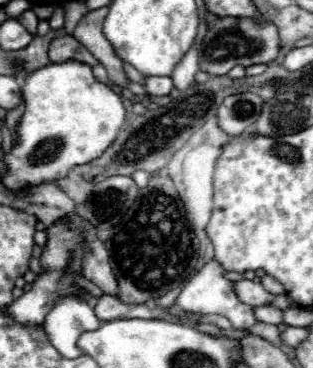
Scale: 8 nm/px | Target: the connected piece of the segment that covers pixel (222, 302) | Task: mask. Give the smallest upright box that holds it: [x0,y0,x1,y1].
[177,261,255,329]

